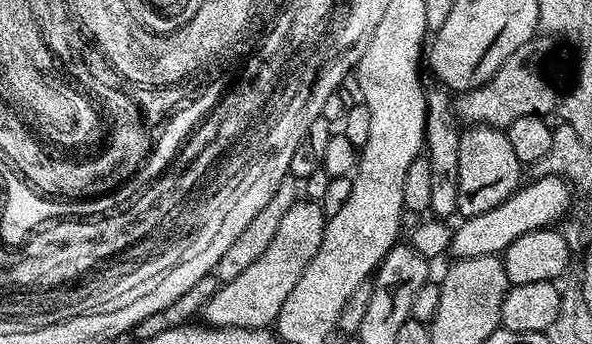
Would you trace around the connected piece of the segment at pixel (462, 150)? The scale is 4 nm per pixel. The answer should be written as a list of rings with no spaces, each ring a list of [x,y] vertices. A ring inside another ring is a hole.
[[[473,125],[461,131],[459,141],[459,201],[457,210],[468,217],[487,213],[495,205],[505,203],[518,187],[522,186],[523,164],[511,150],[511,141],[504,130]]]

